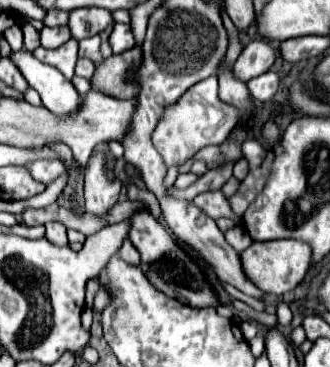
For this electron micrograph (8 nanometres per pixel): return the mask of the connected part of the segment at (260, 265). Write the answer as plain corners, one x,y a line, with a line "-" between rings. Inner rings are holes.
271,240
271,242
253,242
247,250
243,250
241,254
241,268
243,274
257,286
261,288
261,292
267,294
285,294
289,290
293,290
303,276
309,270
309,262
311,262
311,250
305,242
297,242
297,240

